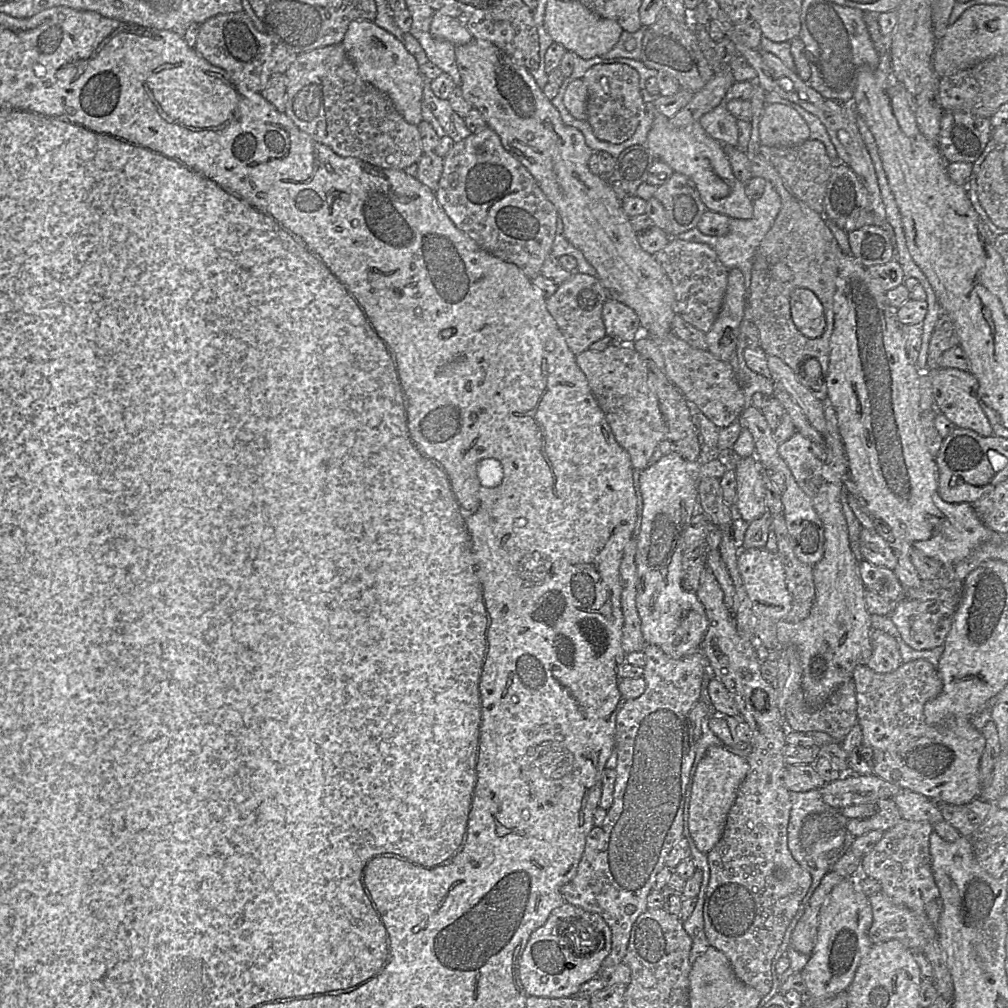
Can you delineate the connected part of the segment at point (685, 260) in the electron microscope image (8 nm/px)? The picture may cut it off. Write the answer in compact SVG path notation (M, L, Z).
M671 237L668 244L653 256L671 280L675 314L698 330L708 332L721 309L729 271L716 252L707 244Z

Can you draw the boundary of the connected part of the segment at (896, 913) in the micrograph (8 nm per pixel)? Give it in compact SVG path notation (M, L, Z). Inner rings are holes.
M883 892L871 895L873 921L868 936L873 944L898 940L914 952L922 952L933 939L938 939L937 929L926 913L916 913L897 905Z

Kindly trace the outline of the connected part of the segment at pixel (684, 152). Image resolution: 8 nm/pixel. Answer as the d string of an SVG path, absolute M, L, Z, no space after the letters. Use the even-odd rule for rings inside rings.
M652 102L646 103L646 113L653 116L646 147L655 160L663 161L674 172L689 177L695 183L707 210L734 219L750 219L753 216L753 202L745 193L744 183L735 177L721 142L712 138L699 121L684 127L672 127L669 118L659 113Z

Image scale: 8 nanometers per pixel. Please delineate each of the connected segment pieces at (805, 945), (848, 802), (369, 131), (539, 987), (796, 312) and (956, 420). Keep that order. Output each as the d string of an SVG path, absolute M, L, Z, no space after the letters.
M829 871L823 877L792 933L790 947L811 956L816 944L822 910L830 897L833 887L838 885L844 878L834 871Z
M845 774L825 783L820 789L825 803L842 809L852 805L866 804L878 799L894 797L901 788L876 775Z
M341 44L299 54L285 77L284 113L301 131L337 155L396 170L404 170L421 158L418 126L405 121L388 95L360 78Z
M565 902L530 935L518 962L521 985L529 996L572 997L583 983L598 976L610 950L611 930L603 918Z
M796 288L790 296L790 312L796 328L808 338L823 334L826 320L817 296L809 289Z
M938 366L936 370L932 370L931 378L933 402L936 402L940 412L955 427L971 429L983 437L993 435L992 426L978 401L978 380L971 372Z

